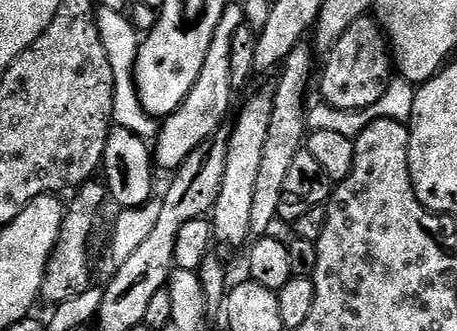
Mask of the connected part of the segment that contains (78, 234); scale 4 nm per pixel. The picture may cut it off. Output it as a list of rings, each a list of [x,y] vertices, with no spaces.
[[[91,180],[77,187],[73,191],[74,199],[68,202],[62,215],[62,233],[58,235],[58,243],[50,254],[46,265],[46,279],[42,282],[41,301],[49,304],[57,304],[76,296],[80,292],[88,292],[92,284],[90,278],[94,270],[90,267],[89,242],[94,238],[94,225],[102,214],[102,205],[108,202],[108,190],[98,180]]]

